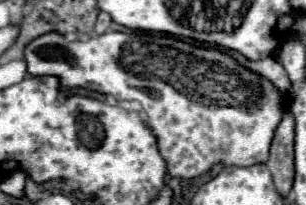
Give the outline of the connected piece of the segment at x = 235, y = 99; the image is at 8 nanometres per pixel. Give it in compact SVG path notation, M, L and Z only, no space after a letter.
M51 32L27 44L25 60L29 66L29 74L57 76L61 80L63 92L75 86L83 86L101 94L111 94L117 100L141 102L147 114L147 126L155 134L159 152L167 162L167 172L169 176L179 180L193 180L197 176L203 176L215 164L265 164L269 160L269 146L273 134L283 118L285 98L269 78L251 72L219 48L197 46L175 36L155 32L105 32L89 40L71 42L65 36Z

